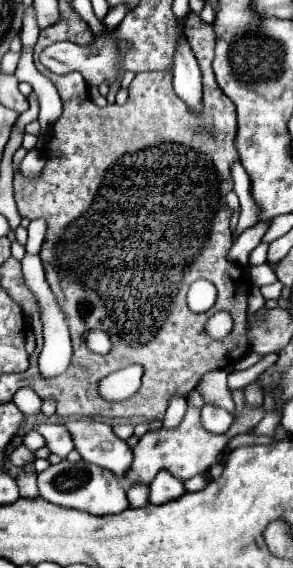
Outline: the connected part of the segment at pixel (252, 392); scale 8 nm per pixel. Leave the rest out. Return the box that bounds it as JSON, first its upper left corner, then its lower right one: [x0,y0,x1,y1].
[245,383,263,405]

